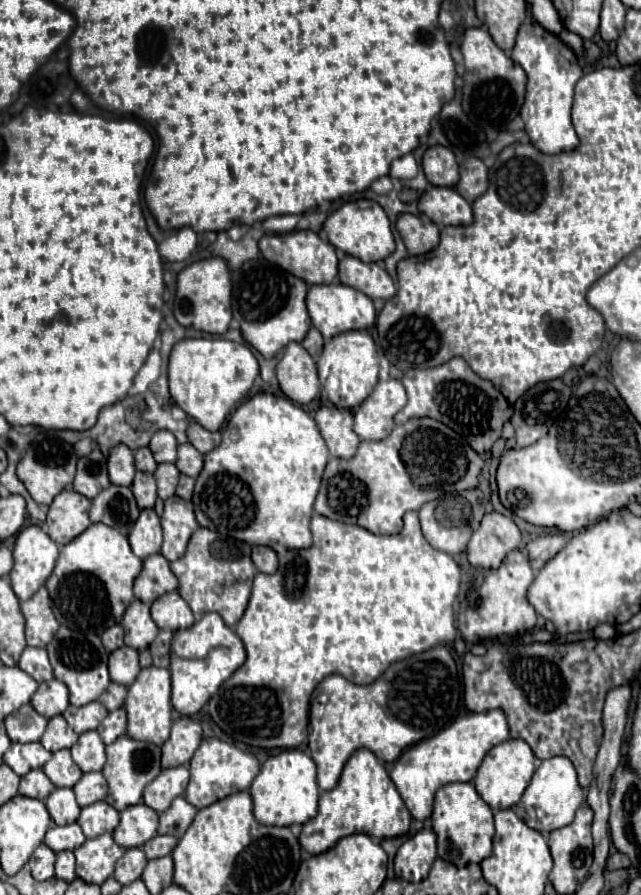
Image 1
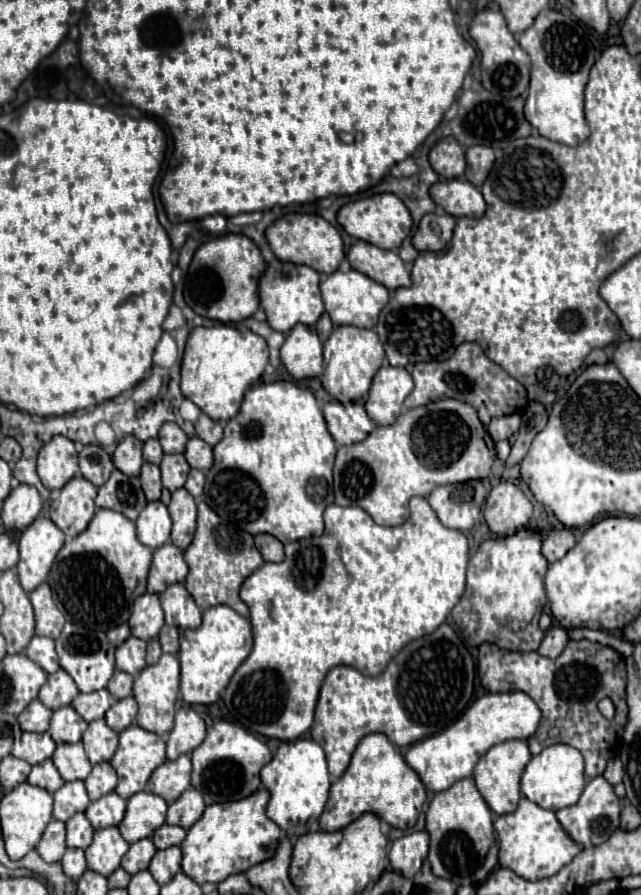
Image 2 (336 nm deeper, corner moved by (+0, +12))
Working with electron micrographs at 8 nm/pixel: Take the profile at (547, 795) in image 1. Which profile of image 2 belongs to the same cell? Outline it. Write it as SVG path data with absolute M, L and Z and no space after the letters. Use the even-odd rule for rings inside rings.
M552 744L548 748L544 748L540 754L532 756L532 760L524 768L524 774L520 780L520 788L522 788L524 796L552 812L576 804L584 786L586 786L586 778L584 778L582 754L568 744Z

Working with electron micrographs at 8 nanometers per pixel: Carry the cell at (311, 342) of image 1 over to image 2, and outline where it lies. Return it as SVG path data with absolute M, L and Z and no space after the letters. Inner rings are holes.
M324 312L324 314L320 316L320 320L316 322L316 332L318 332L318 336L320 336L320 340L322 340L322 342L326 342L326 340L328 340L328 336L332 334L332 328L334 328L334 324L332 324L330 316Z

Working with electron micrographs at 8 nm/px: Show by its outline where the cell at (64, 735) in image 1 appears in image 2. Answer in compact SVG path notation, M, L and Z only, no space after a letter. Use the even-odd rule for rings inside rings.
M64 706L54 712L48 732L56 744L80 742L86 726L88 726L88 722L72 706Z

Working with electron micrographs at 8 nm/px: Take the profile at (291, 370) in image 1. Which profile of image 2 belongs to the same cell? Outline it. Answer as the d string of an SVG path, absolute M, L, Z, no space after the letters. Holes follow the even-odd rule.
M296 324L282 344L280 358L294 378L314 378L324 372L322 342L312 326Z

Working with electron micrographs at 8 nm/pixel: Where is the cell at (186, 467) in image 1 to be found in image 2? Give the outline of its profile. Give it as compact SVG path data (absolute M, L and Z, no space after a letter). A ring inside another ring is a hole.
M194 436L194 438L188 440L188 446L186 446L184 456L186 456L188 464L192 468L198 468L198 470L210 470L212 464L214 464L212 446L206 444L204 440L200 440L198 436Z

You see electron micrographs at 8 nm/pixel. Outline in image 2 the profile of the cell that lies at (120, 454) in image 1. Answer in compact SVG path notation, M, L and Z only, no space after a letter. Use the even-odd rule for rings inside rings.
M126 436L122 442L118 442L116 452L112 456L112 462L120 472L124 472L128 476L138 476L140 468L144 464L142 442L134 436Z

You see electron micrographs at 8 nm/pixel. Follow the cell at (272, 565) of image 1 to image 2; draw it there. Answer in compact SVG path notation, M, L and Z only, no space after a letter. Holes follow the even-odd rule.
M258 534L256 548L260 550L260 554L266 562L282 562L284 560L284 546L272 534Z

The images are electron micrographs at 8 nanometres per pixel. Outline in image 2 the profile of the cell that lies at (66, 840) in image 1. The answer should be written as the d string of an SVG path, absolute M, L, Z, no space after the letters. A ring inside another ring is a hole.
M80 812L74 814L68 822L66 822L66 844L70 848L88 848L92 844L92 836L94 836L94 828L88 822L88 818Z

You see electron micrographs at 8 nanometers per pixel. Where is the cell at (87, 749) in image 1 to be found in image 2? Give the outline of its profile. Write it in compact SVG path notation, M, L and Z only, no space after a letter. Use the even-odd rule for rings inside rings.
M94 720L86 728L82 744L92 764L108 762L118 748L118 734L106 724L106 720Z

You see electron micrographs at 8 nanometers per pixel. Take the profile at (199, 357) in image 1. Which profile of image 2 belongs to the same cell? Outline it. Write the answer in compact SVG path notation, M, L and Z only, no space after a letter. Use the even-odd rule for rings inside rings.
M218 324L210 328L194 328L188 336L182 360L182 394L192 400L212 420L230 420L238 414L244 392L260 380L268 364L268 344L262 336L248 328Z

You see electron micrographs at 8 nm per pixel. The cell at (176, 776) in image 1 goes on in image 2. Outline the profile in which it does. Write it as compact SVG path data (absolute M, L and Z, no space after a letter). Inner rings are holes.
M182 754L174 762L164 762L158 766L150 780L148 780L148 790L152 794L162 796L168 804L172 804L184 790L190 788L190 772L192 772L192 762L188 754Z

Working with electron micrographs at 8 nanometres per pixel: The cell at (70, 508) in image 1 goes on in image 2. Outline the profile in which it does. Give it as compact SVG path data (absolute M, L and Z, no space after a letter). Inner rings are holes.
M74 476L60 492L60 496L50 504L52 522L66 534L78 536L90 524L96 506L96 486L82 476Z

